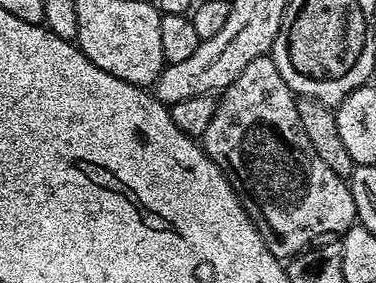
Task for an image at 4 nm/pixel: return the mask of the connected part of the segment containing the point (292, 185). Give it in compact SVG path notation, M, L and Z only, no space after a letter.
M270 54L258 56L218 96L209 129L205 129L201 137L203 152L222 169L243 200L243 208L261 233L269 253L276 255L280 261L290 259L324 237L342 236L344 231L357 223L348 180L333 173L333 169L329 169L329 165L317 157L313 145L309 145L301 117L297 117L296 98L295 92L285 85L281 73L277 73L277 65Z

